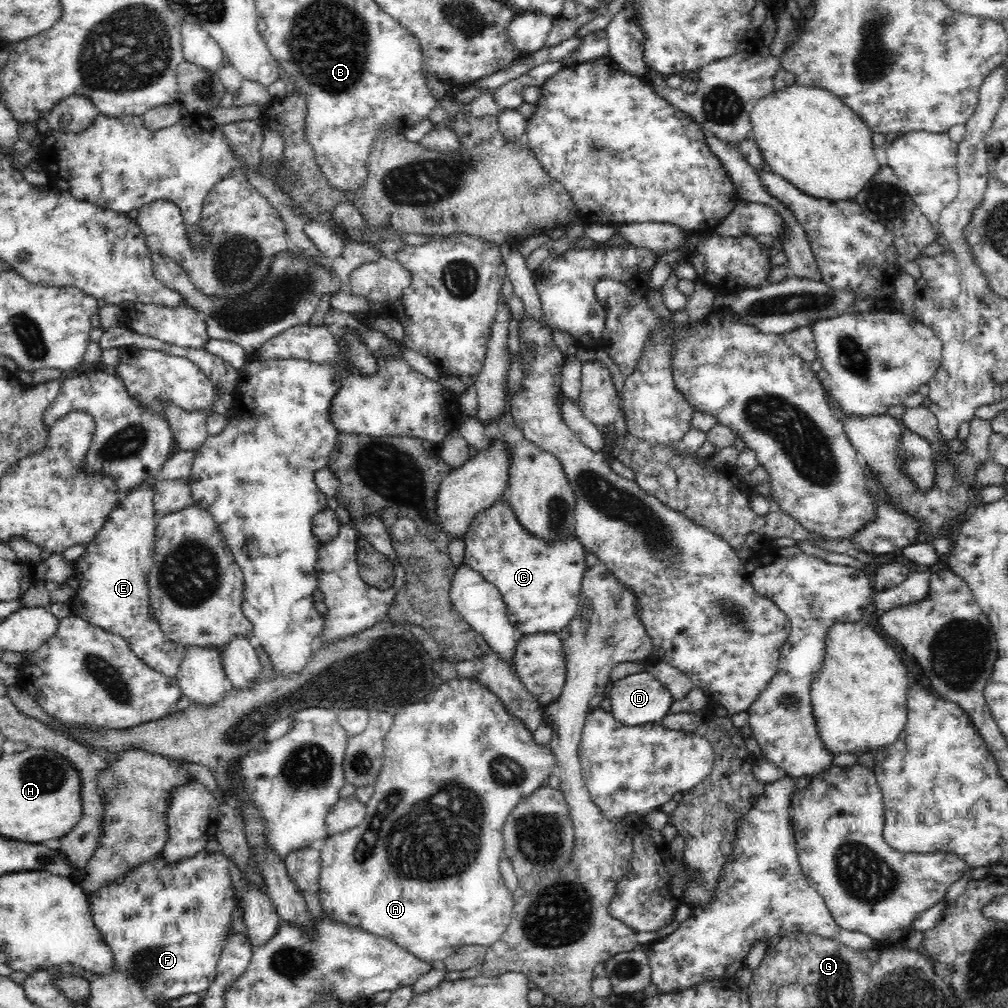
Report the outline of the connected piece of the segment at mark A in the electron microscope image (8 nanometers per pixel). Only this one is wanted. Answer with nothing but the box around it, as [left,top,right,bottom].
[319,678,556,965]

